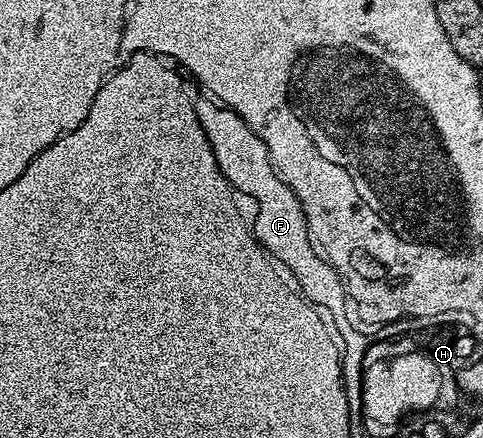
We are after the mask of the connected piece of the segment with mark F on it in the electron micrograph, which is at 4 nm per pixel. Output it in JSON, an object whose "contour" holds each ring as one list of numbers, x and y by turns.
{"contour":[[201,97,195,99,197,121,201,121,201,129,205,129,205,137,209,137,209,145,213,149,213,157,221,173,228,183,238,190,240,187,241,190,248,191,259,202,255,207,255,223,253,219,253,234,256,241,290,276,299,294,308,303,329,310,334,317,337,317,337,325,341,325,342,335,346,336,347,342,347,354,341,359,341,378,347,389,349,416,353,416,358,411,359,405,358,364,355,361,355,352,357,338,361,332,347,320,349,300,346,291,343,290,343,280,340,279,337,269,333,269,333,265,329,265,319,254,319,250,311,244,301,201,297,201,293,189,289,189,289,185,285,185,285,181,281,181,281,177,273,169,267,147,261,141,261,137,257,137,257,133,253,133,253,129,249,129,249,125,245,125,243,118,233,109,224,107,214,98,203,98,207,99]]}

